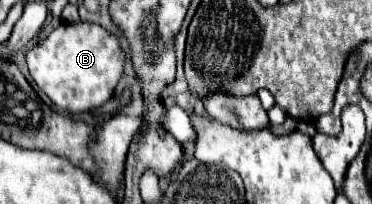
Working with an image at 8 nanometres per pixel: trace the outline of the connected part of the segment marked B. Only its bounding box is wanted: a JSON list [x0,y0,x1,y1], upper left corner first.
[26,22,124,114]

